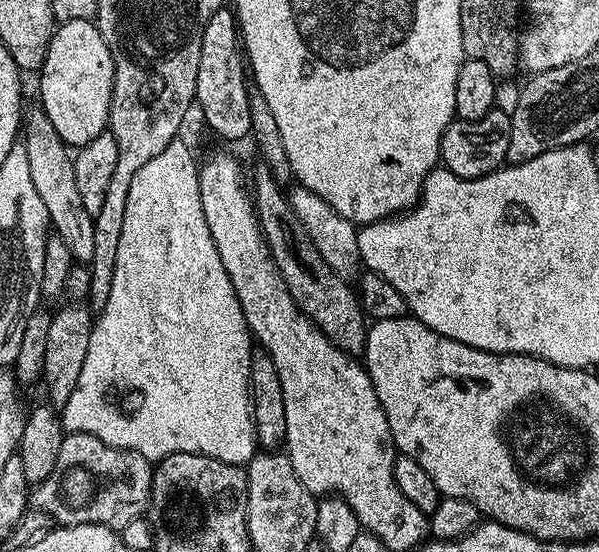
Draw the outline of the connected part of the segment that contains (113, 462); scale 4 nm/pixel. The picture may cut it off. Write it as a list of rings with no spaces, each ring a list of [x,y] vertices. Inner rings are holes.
[[[87,432],[68,433],[59,460],[43,483],[32,486],[32,508],[53,517],[58,526],[106,525],[123,530],[148,508],[153,465],[130,449],[116,449]]]

